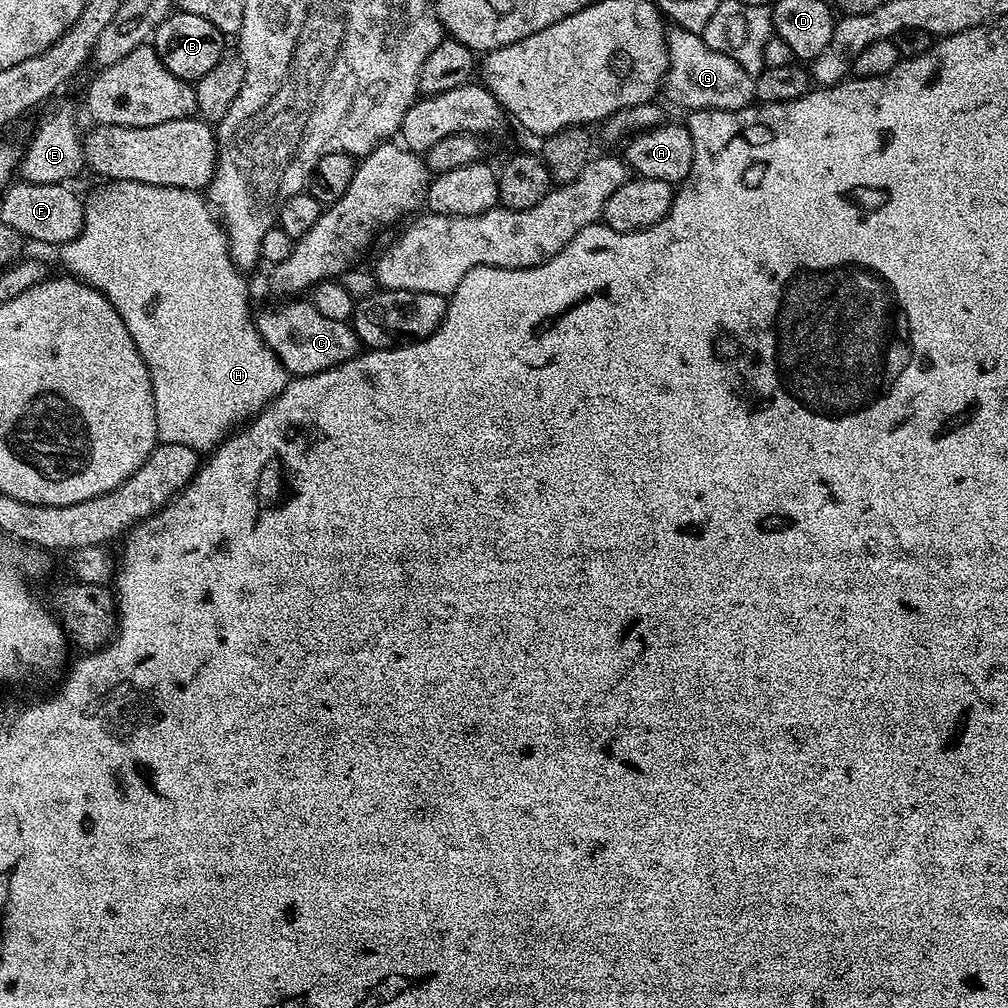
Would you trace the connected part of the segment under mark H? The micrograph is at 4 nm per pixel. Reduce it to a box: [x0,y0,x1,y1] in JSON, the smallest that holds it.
[59,180,290,454]

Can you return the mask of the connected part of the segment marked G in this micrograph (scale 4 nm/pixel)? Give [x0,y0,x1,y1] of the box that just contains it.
[662,26,756,110]

